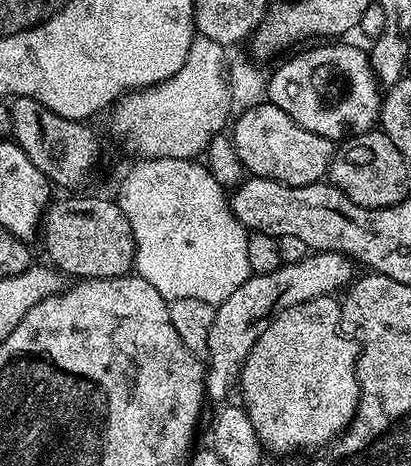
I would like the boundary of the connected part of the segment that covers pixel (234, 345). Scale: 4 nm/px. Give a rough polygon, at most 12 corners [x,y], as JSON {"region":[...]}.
{"region":[[329,250],[252,274],[216,306],[204,392],[233,393],[273,318],[353,281]]}

